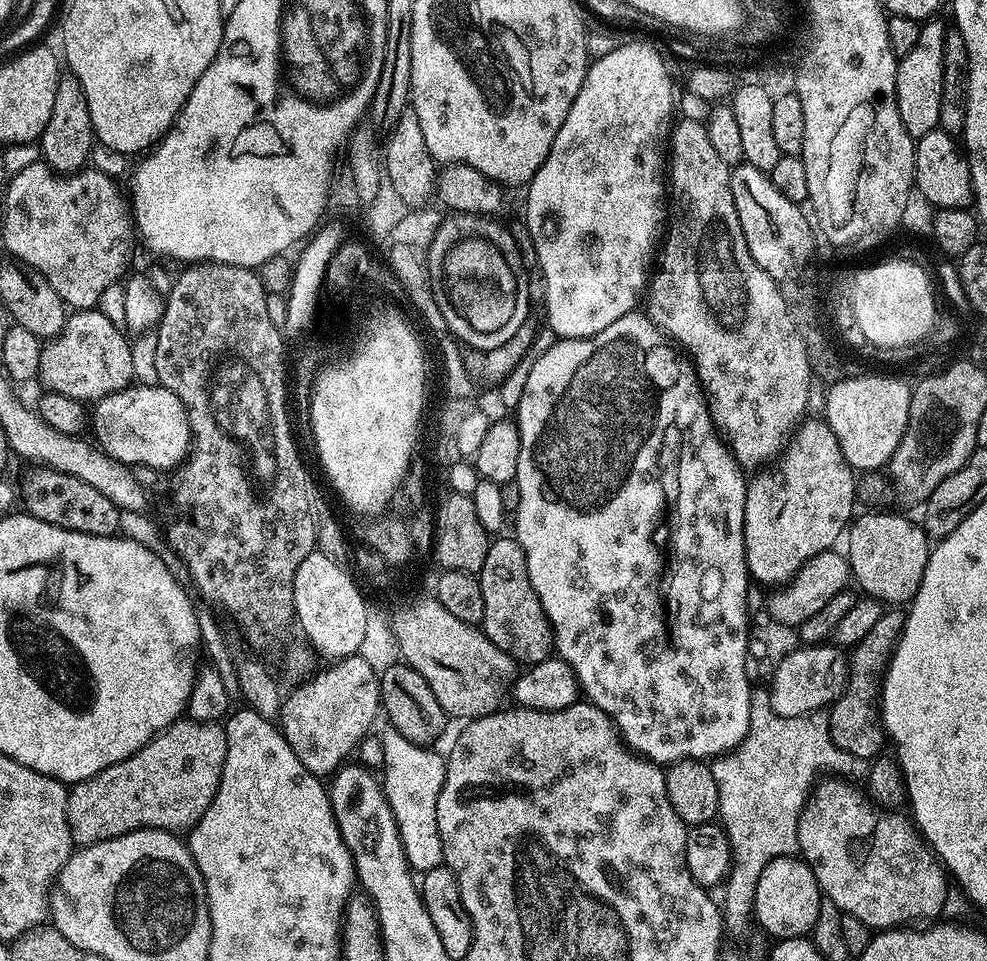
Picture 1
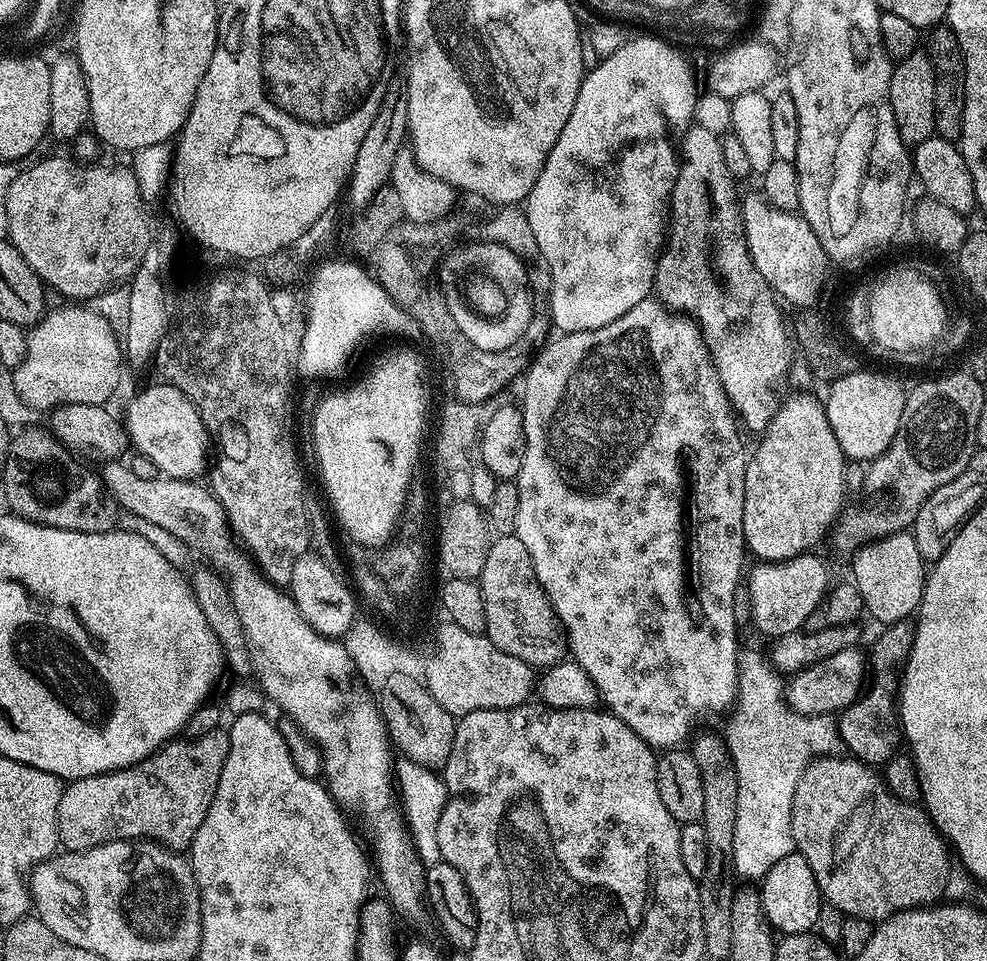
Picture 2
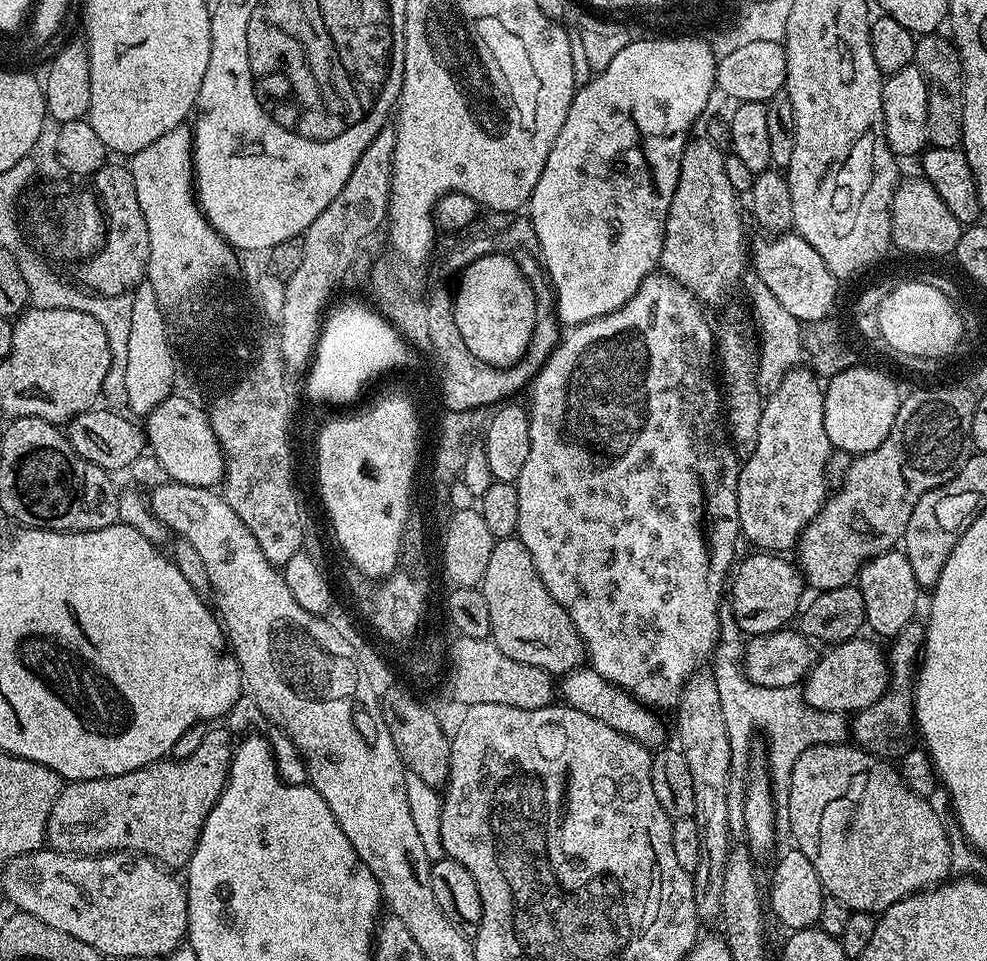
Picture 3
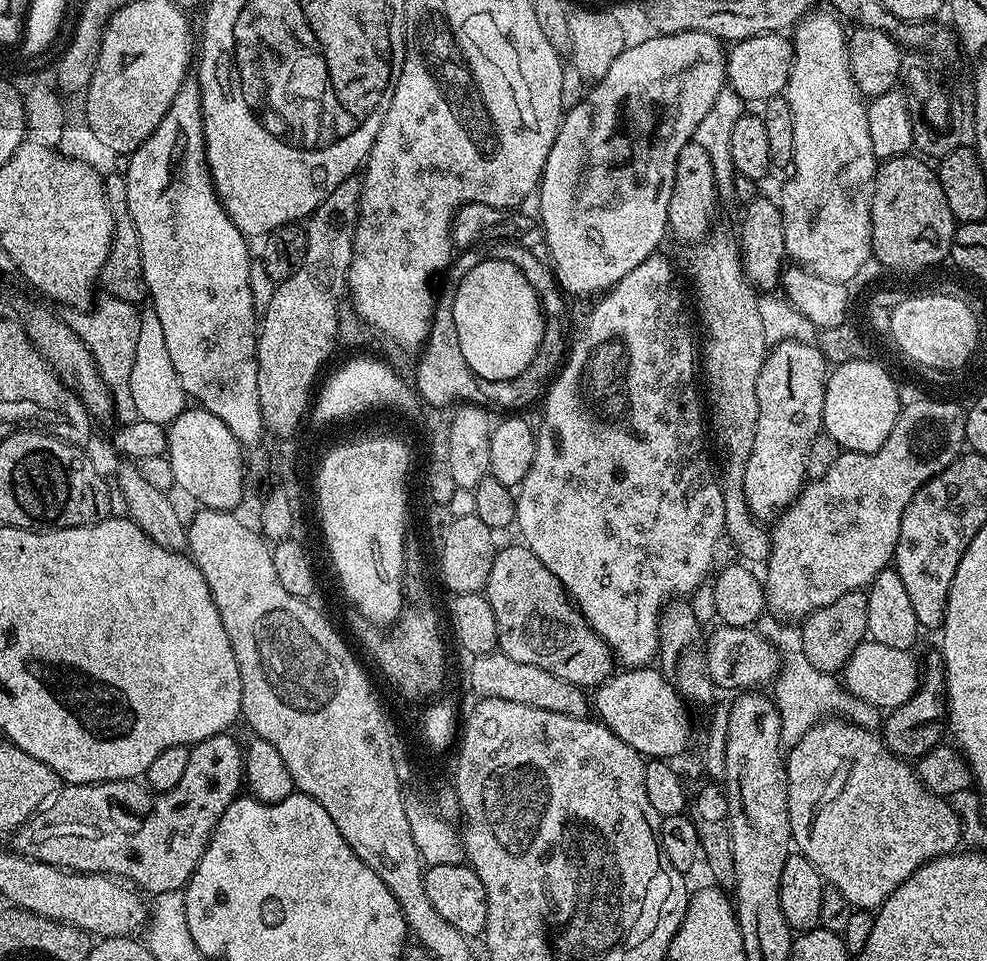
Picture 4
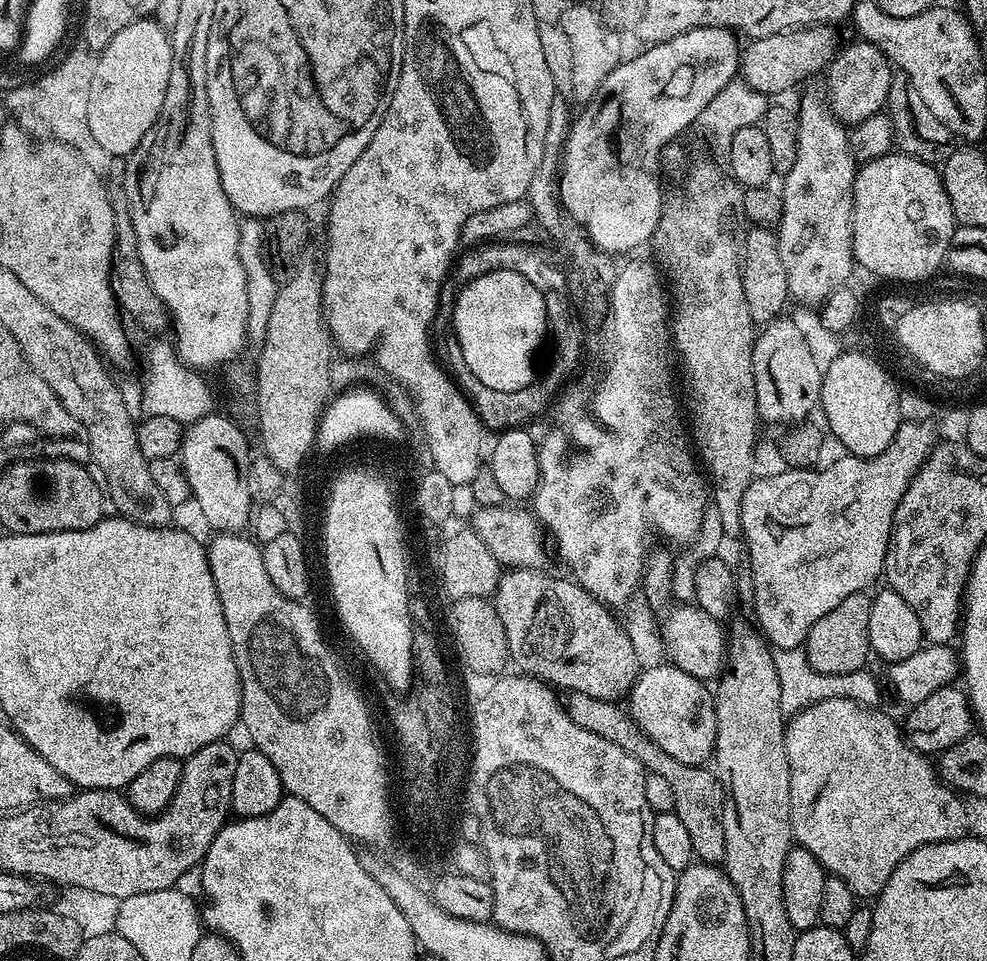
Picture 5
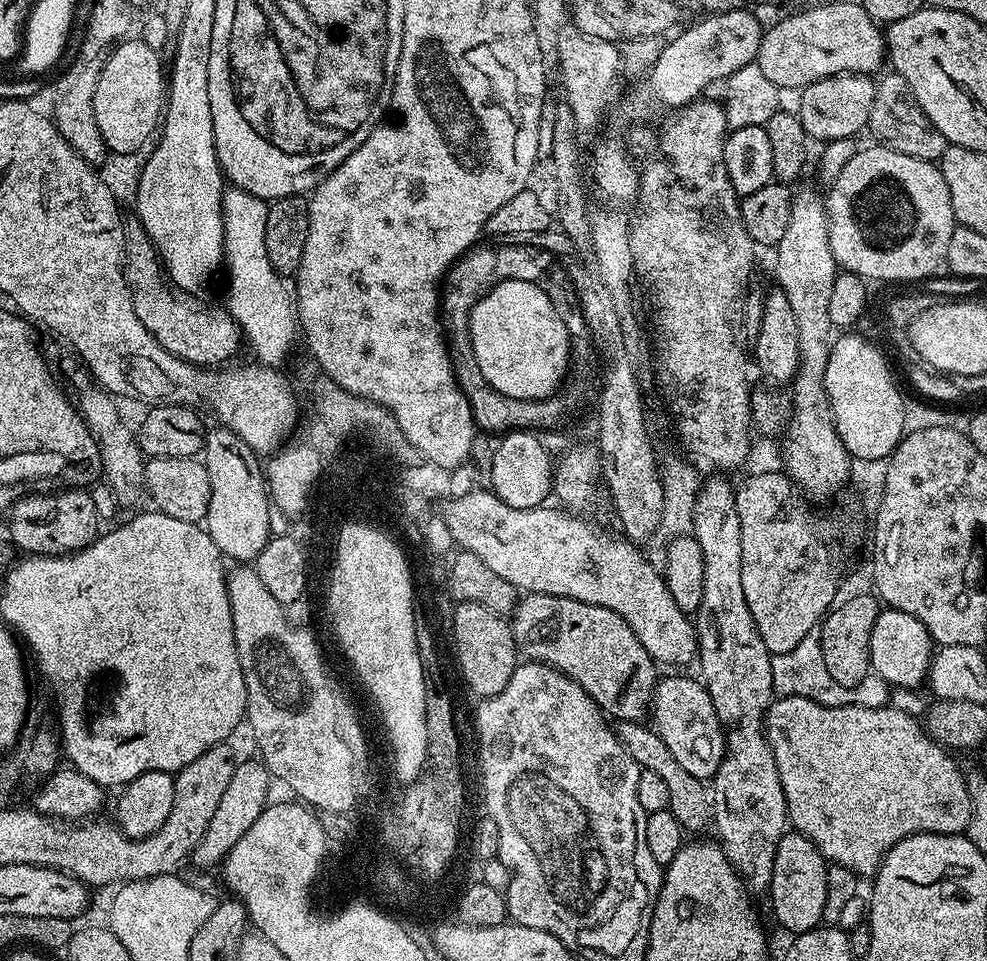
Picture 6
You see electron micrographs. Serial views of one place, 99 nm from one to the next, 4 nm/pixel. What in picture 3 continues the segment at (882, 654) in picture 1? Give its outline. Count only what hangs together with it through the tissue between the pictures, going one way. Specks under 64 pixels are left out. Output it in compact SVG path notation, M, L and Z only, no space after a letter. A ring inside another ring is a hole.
M914 618L903 628L899 639L887 653L886 659L890 669L888 688L878 702L866 706L861 712L855 713L850 724L850 732L855 743L871 756L887 757L889 761L899 762L917 743L918 729L916 726L916 677L918 665L922 660L922 648L919 643L907 644L904 640L923 641L926 628L919 619Z

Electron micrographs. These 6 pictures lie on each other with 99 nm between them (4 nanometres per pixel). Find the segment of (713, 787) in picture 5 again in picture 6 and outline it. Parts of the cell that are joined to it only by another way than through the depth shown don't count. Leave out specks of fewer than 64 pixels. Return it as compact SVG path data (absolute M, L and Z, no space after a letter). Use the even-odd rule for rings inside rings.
M621 720L615 725L614 731L617 738L624 743L624 748L630 754L630 758L634 758L641 768L654 770L654 774L662 774L662 778L666 778L666 787L670 789L670 802L667 809L674 814L674 818L678 818L685 833L703 833L700 831L707 824L709 827L712 816L712 801L705 781L694 778L694 774L686 774L686 770L682 770L682 766L678 766L674 754L670 754L666 742L662 742L655 727L638 720Z

